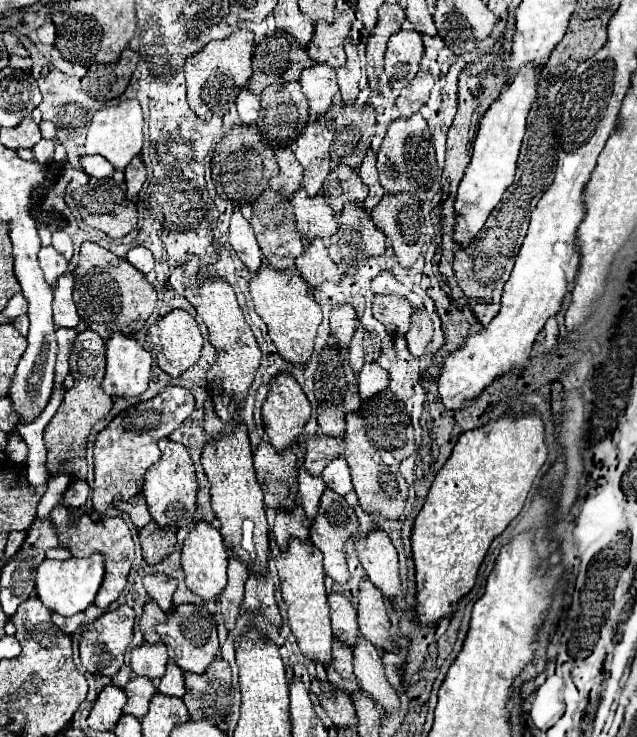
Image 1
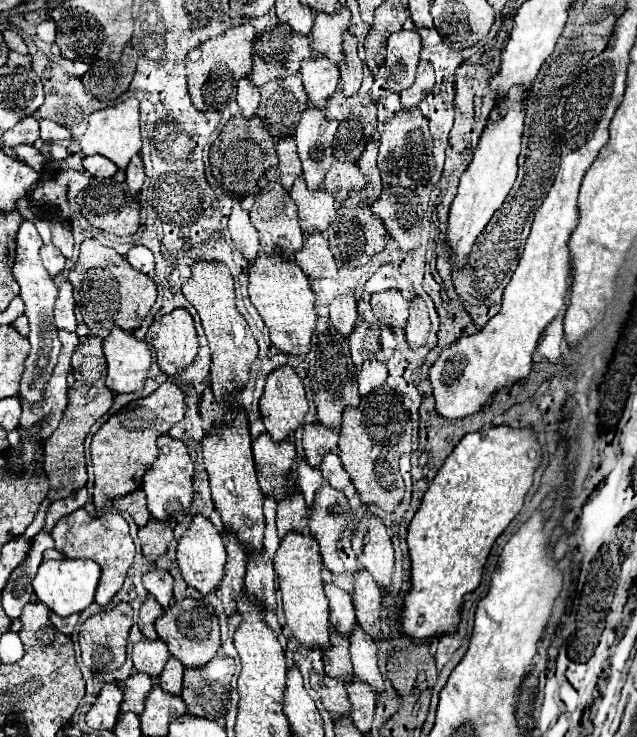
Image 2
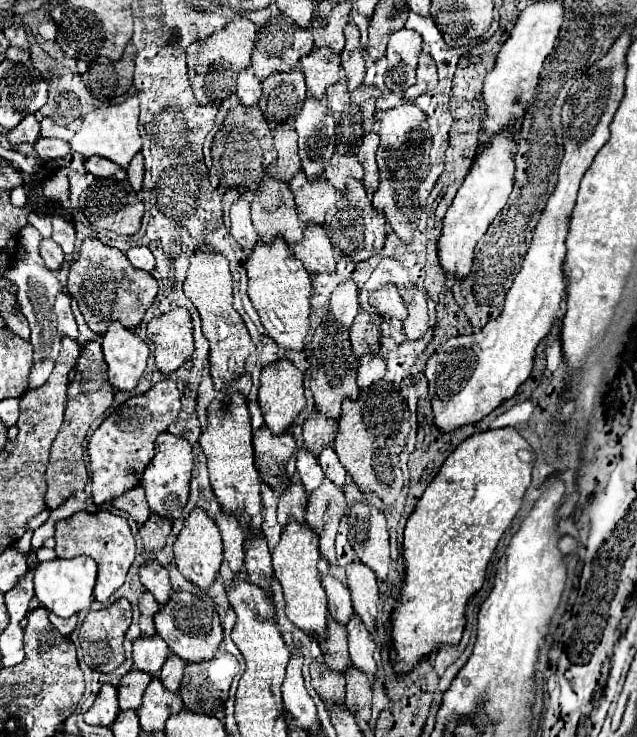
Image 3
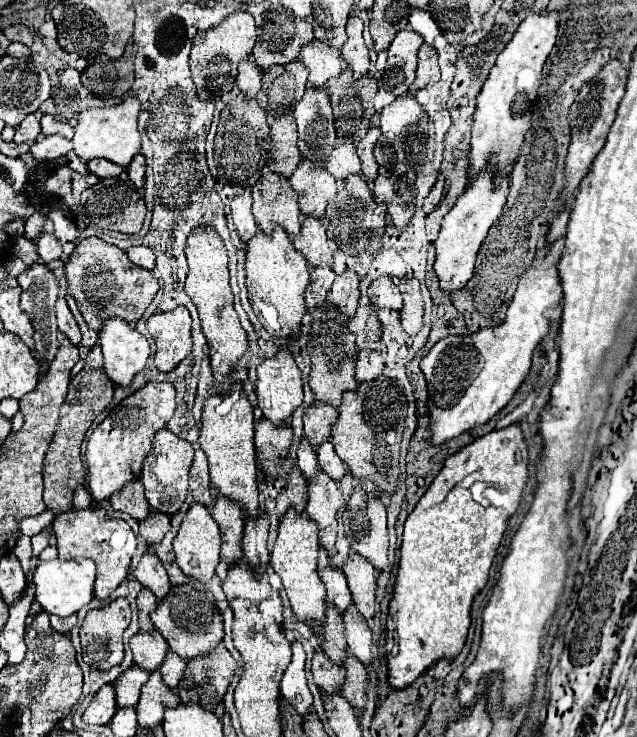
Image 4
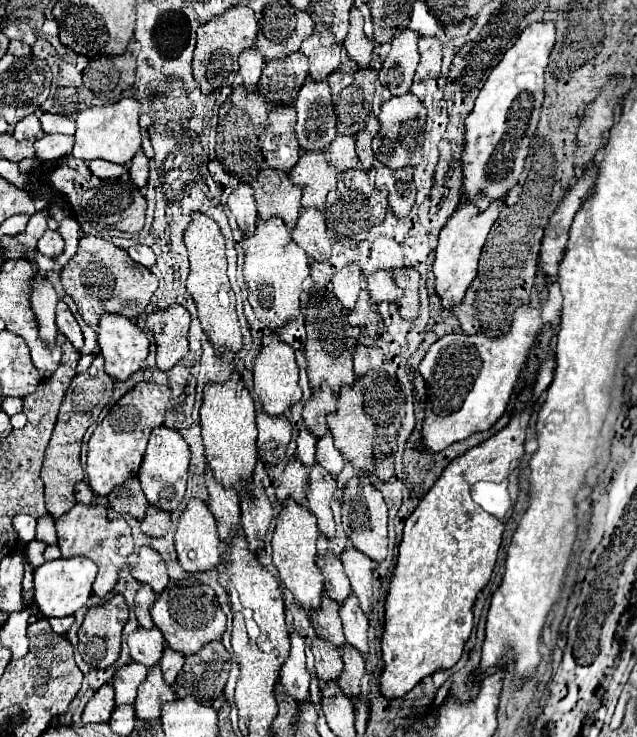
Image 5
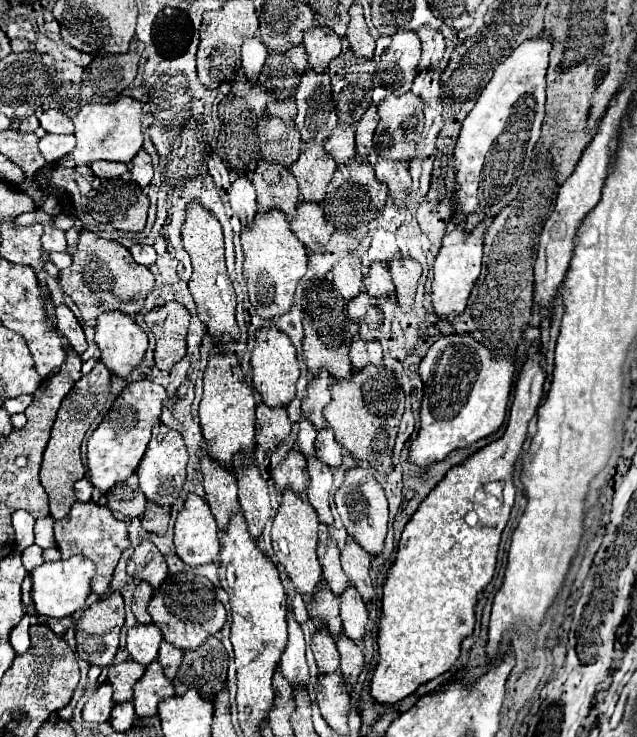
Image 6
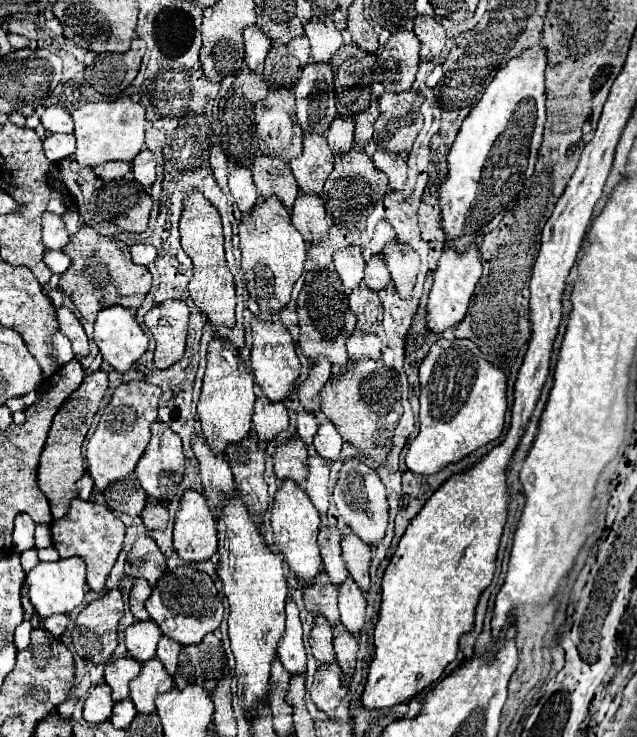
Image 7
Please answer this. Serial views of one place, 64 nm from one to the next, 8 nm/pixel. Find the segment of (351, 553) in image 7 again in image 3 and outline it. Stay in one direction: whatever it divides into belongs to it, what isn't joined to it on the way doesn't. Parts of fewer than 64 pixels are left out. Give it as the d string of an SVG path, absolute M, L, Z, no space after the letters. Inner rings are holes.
M350 562L346 566L348 588L352 594L354 612L362 618L368 630L374 630L378 612L378 578L362 562Z

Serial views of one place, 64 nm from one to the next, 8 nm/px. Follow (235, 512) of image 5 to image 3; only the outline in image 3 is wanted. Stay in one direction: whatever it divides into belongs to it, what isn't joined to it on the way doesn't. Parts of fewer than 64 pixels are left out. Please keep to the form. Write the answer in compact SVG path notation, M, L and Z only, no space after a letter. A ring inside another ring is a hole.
M222 510L216 514L216 524L222 532L224 542L224 562L220 566L220 574L224 578L224 584L228 586L232 578L242 570L244 566L244 530L240 530L240 522L232 518L232 514L224 514Z

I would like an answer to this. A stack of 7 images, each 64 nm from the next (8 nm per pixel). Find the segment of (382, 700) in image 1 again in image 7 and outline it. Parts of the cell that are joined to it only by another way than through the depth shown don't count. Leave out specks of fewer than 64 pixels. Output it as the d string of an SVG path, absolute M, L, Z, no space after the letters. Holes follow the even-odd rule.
M348 576L340 588L338 588L338 608L340 608L340 620L342 624L352 632L360 632L364 626L364 610L366 610L366 598L360 586L352 582L352 576Z

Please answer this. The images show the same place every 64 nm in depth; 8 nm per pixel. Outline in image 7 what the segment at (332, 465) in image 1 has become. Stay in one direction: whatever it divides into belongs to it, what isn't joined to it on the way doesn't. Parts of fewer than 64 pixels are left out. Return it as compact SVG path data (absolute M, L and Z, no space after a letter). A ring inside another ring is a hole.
M324 420L320 426L318 426L318 432L316 432L316 438L312 442L312 446L316 448L316 452L326 458L326 460L338 460L340 458L340 446L342 446L342 438L336 430L336 426L330 422L330 420Z

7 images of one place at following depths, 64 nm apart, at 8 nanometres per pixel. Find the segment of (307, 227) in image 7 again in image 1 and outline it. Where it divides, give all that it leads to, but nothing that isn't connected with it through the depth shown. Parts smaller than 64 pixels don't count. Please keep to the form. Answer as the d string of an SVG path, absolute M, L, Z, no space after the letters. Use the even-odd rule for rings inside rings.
M320 240L306 246L304 254L300 258L296 258L296 268L300 270L302 278L310 286L320 286L326 280L330 280L330 282L340 280L338 268L336 268L334 260L328 256L324 242L320 242Z

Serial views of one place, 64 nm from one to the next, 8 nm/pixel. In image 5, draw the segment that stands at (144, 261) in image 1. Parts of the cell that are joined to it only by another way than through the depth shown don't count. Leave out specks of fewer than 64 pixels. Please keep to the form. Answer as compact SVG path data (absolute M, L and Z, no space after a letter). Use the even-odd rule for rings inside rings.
M136 244L136 246L132 246L132 248L128 250L128 254L130 254L130 258L132 258L134 262L138 262L138 264L142 264L142 266L146 266L146 268L152 268L152 266L154 266L156 256L154 256L154 252L152 252L148 246Z

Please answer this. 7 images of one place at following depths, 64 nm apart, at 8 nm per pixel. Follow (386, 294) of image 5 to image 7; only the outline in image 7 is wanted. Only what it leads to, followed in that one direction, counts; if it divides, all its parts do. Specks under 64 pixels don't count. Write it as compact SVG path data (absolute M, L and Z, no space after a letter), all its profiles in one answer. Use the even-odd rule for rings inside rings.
M374 254L368 262L366 262L366 270L364 270L364 284L370 290L382 290L388 282L390 282L390 272L386 268L384 256L382 254Z

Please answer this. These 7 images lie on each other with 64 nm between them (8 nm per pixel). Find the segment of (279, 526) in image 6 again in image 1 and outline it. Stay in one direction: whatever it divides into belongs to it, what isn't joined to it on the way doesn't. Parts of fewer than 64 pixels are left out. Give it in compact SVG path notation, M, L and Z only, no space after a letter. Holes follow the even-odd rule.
M290 538L286 552L282 552L276 560L276 568L280 578L280 592L286 602L288 626L296 636L300 650L310 660L322 662L326 666L330 662L330 648L334 642L334 634L330 626L330 606L324 590L324 568L320 550L310 540L302 542L298 538Z

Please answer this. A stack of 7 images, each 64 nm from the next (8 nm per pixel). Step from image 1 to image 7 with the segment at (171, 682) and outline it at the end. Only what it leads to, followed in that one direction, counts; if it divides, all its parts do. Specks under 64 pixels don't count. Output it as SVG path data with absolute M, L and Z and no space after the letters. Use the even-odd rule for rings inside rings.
M162 636L160 642L158 642L158 650L156 650L156 656L158 660L166 666L168 674L174 676L176 672L176 664L178 664L178 654L180 654L180 644L178 642L172 642L168 636Z

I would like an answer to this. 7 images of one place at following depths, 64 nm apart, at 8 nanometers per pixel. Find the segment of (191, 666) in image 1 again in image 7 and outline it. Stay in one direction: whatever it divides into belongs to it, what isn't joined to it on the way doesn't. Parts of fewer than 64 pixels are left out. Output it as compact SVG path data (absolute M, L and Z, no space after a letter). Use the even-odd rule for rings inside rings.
M182 564L174 570L166 570L160 576L152 588L150 598L146 600L146 610L168 638L180 642L182 646L188 646L198 644L208 632L218 630L224 614L224 604L218 596L214 580L208 574L196 570L190 564Z

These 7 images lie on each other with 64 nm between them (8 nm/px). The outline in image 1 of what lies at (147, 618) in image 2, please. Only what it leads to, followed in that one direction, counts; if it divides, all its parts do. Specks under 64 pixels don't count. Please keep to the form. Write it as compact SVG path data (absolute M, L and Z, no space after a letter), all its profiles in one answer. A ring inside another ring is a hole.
M154 600L144 604L144 612L142 612L142 618L140 618L140 630L142 630L144 638L146 638L146 642L150 642L150 644L160 642L160 636L156 634L154 626L158 622L164 622L164 618L166 618L166 612L162 612L160 606Z

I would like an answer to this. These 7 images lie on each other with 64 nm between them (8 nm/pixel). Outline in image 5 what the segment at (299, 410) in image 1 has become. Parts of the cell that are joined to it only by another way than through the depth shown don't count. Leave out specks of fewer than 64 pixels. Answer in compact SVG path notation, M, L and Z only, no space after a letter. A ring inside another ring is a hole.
M268 334L262 338L262 348L254 358L254 392L256 398L262 402L262 408L268 410L268 414L272 416L288 412L290 406L296 404L302 396L302 390L298 386L298 366L294 360L294 348L282 342L276 334Z

